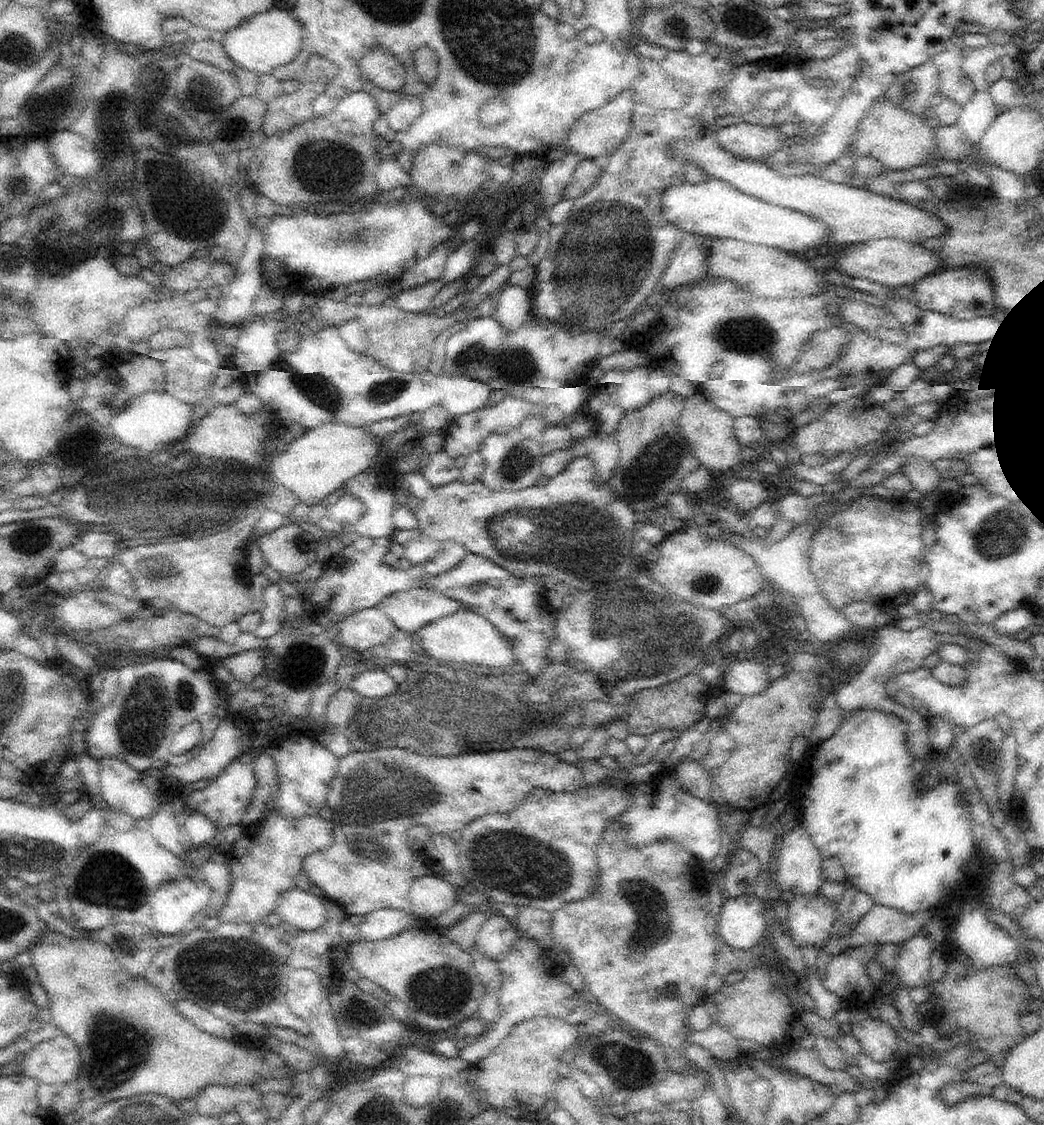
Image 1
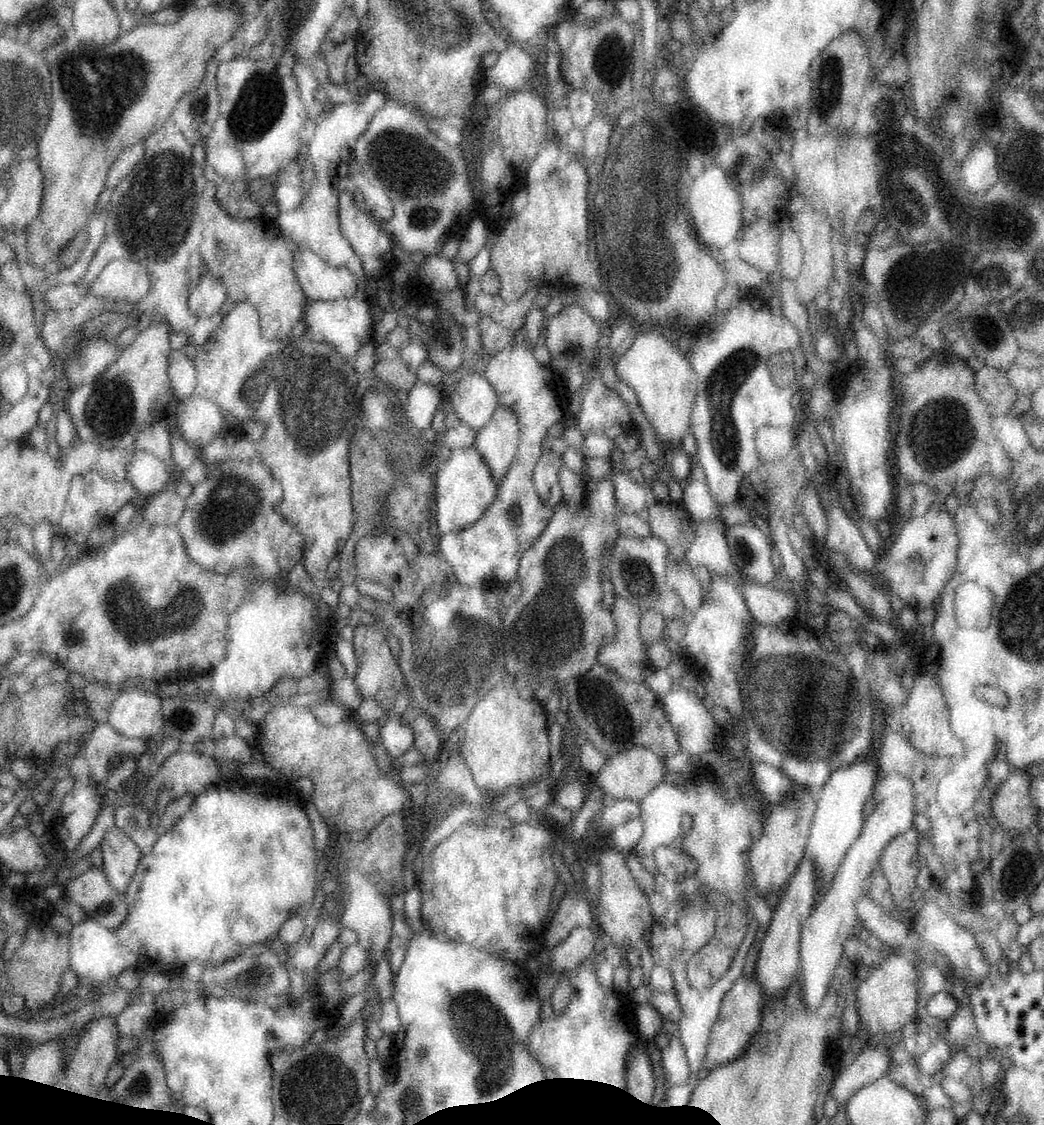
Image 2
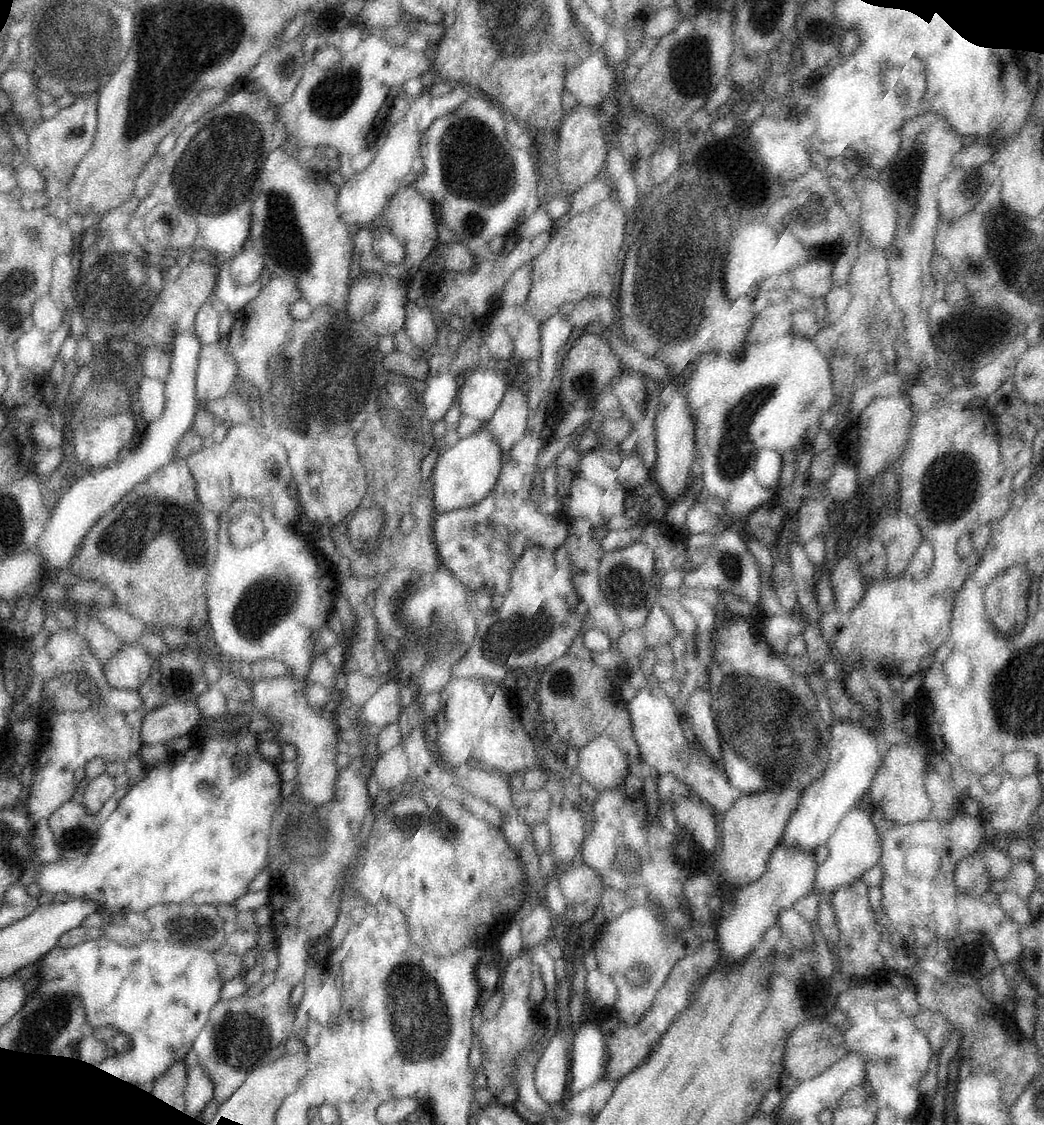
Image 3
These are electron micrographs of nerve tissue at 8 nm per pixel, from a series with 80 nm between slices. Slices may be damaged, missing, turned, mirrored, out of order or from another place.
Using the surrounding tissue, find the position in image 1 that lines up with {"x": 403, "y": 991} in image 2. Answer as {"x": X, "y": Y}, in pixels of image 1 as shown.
{"x": 980, "y": 608}

